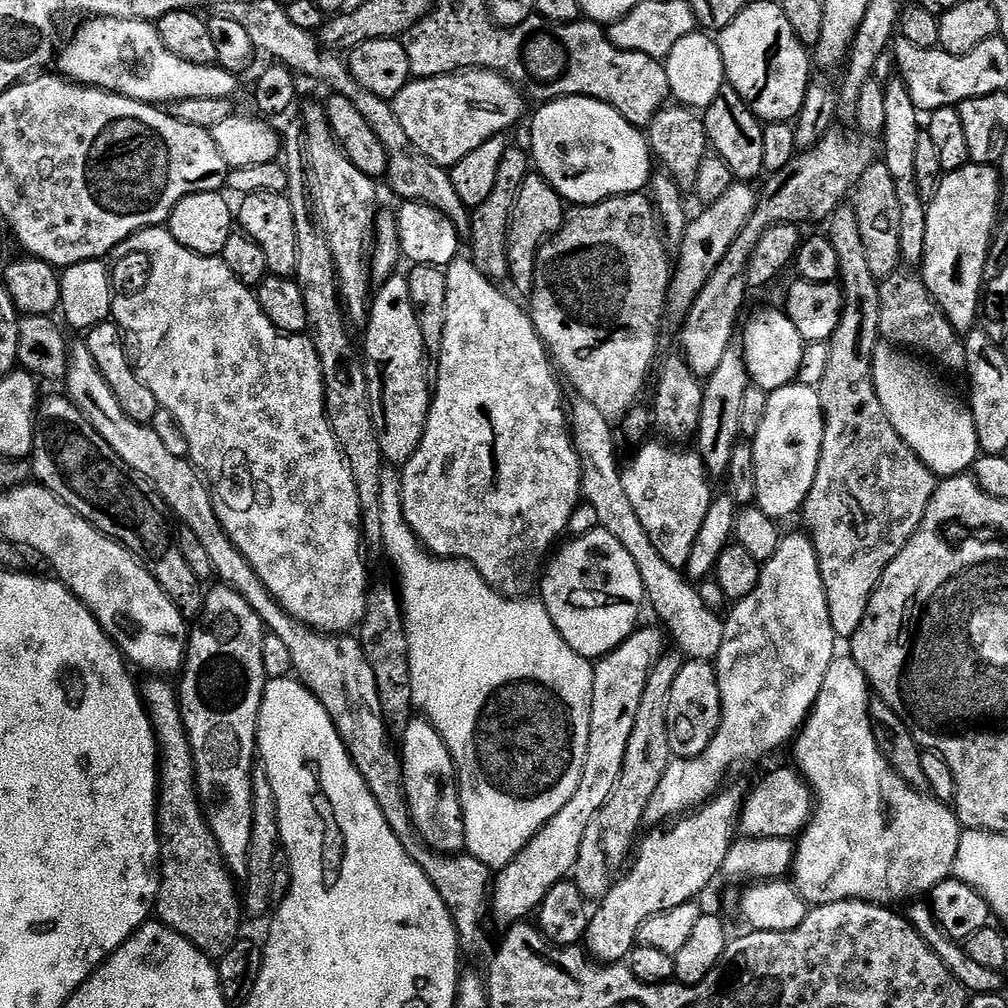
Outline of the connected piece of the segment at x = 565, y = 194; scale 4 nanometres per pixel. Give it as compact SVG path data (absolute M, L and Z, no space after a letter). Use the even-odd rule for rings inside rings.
M564 96L539 105L532 120L532 148L530 156L539 175L551 184L569 205L583 206L609 200L612 196L627 196L629 192L647 189L654 169L654 153L647 135L635 128L617 108L589 96Z

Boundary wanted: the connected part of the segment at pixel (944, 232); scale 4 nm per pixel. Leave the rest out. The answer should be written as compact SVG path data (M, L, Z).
M971 162L965 168L941 176L936 192L927 201L922 279L954 330L961 334L973 331L978 322L980 301L986 288L984 267L998 228L1000 207L999 171L991 164Z

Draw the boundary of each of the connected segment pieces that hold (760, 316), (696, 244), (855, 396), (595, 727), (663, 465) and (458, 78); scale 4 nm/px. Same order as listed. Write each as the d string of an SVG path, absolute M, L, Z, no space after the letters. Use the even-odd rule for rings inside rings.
M768 308L765 312L756 312L748 321L743 321L742 330L743 326L742 351L751 383L763 388L768 394L793 383L800 375L806 341L802 334L798 334L798 326L794 326L787 311L780 309L779 312L776 308Z
M734 182L721 198L715 203L705 207L697 217L689 221L688 228L684 232L683 242L677 251L678 262L675 261L672 273L672 283L668 285L668 303L666 305L669 313L679 312L684 314L698 298L699 292L705 286L710 274L726 252L738 234L742 234L742 226L750 222L750 214L754 214L758 199L757 189L748 182Z
M845 202L839 208L832 211L830 219L827 221L826 237L837 251L838 262L840 263L839 279L842 281L842 291L844 293L844 315L841 316L838 326L834 330L831 340L827 341L828 361L826 362L826 374L822 377L822 382L818 389L820 393L820 405L824 411L824 437L822 438L822 450L820 451L820 461L818 470L814 478L814 486L810 490L808 497L804 499L802 517L808 523L806 527L807 535L812 537L812 545L818 554L818 566L822 574L822 586L826 590L826 602L830 610L830 626L834 626L837 637L851 638L862 626L862 618L866 614L866 606L870 602L873 590L878 586L886 566L898 558L900 551L910 542L912 535L920 528L922 518L930 506L930 498L936 493L938 477L935 472L930 471L924 463L917 458L908 448L908 443L894 430L882 402L878 402L878 394L874 390L874 378L872 377L872 355L876 349L880 335L880 285L878 278L870 270L870 262L866 262L866 246L862 246L862 230L858 230L858 218L856 211L852 209L851 203Z
M659 627L643 628L627 636L613 652L595 661L590 742L586 746L578 790L574 790L574 798L562 806L560 813L548 821L506 867L495 873L490 908L493 913L496 911L496 920L500 924L523 921L531 912L533 915L553 886L575 869L578 846L582 846L586 826L590 826L598 810L606 806L618 786L622 762L626 762L626 746L630 746L630 733L634 730L638 706L642 703L642 690L646 690L646 678L654 662L658 662L666 650L665 633Z
M671 443L644 444L636 452L636 457L622 468L626 498L638 514L638 522L646 526L650 542L662 554L670 566L684 570L690 558L690 552L698 538L702 524L706 520L714 499L714 491L708 483L708 469L699 451L683 452L683 447ZM672 447L672 448L671 448Z
M484 68L449 72L447 76L413 79L391 101L398 122L409 135L413 148L445 170L451 170L458 162L462 162L470 150L478 150L482 142L507 133L507 128L512 128L519 122L524 104L526 105L526 97L520 88L507 77Z

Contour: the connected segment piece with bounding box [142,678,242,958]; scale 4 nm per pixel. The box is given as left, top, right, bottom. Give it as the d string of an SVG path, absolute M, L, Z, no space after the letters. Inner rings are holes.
M148 678L142 684L144 707L152 719L162 753L158 760L156 805L160 833L160 894L154 912L159 923L182 934L208 956L219 958L241 935L242 900L238 888L236 892L232 885L233 873L226 867L220 848L204 820L204 810L196 794L196 771L186 726L182 722L178 692L168 683L164 678Z

